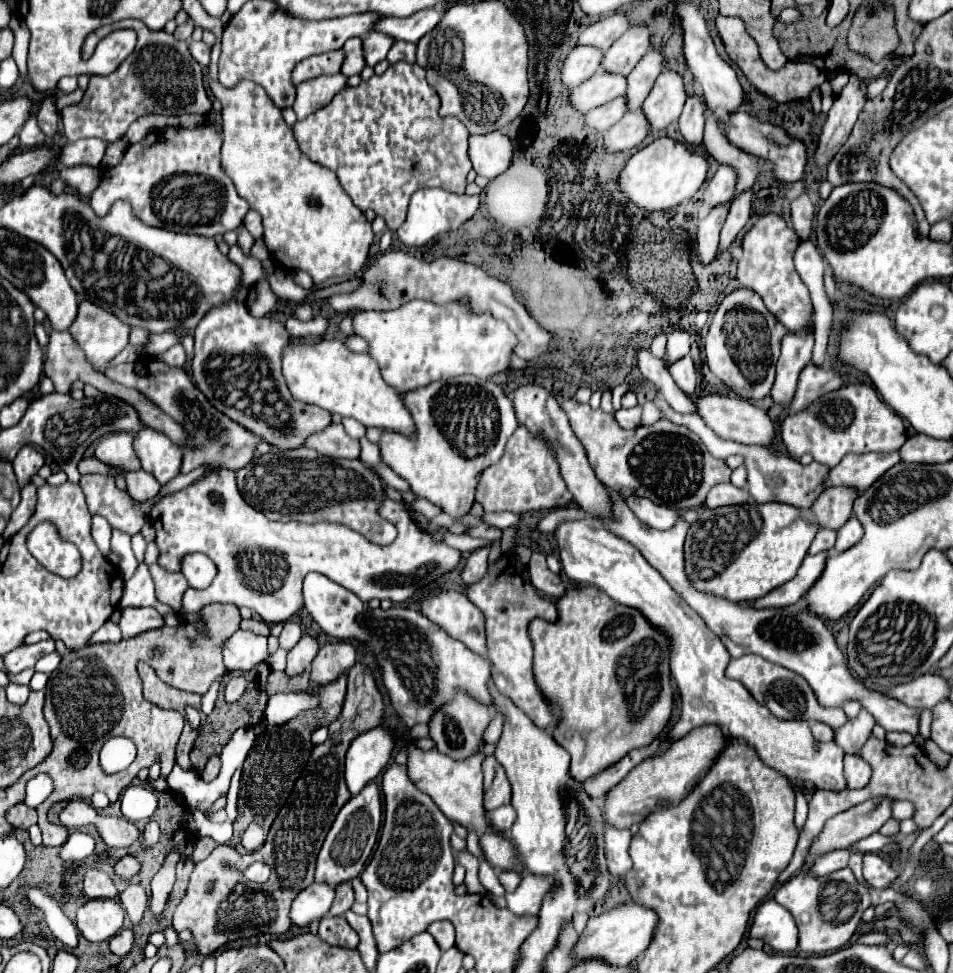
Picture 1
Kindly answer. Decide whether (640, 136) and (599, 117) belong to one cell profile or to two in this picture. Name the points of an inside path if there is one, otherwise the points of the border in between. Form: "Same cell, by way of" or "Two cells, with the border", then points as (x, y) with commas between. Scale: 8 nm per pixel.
Two cells, with the border (603, 133), (606, 132), (606, 130), (612, 128), (614, 124), (617, 124), (629, 111)

